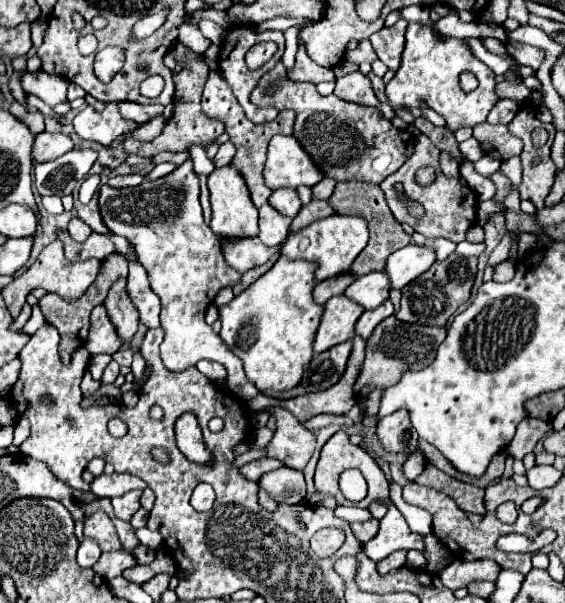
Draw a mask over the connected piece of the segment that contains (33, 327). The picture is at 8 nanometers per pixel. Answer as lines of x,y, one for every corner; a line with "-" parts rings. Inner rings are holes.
33,305
33,315
31,315
31,319
29,319
29,323
21,329
21,333
27,333
27,335
33,335
41,325
45,323
45,319
43,319
43,313
41,313
41,309
39,309
39,305

